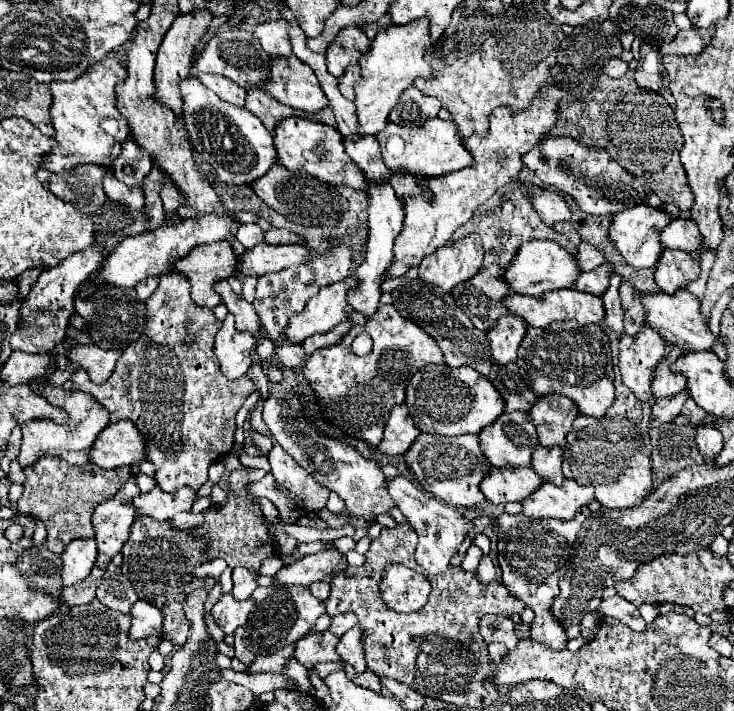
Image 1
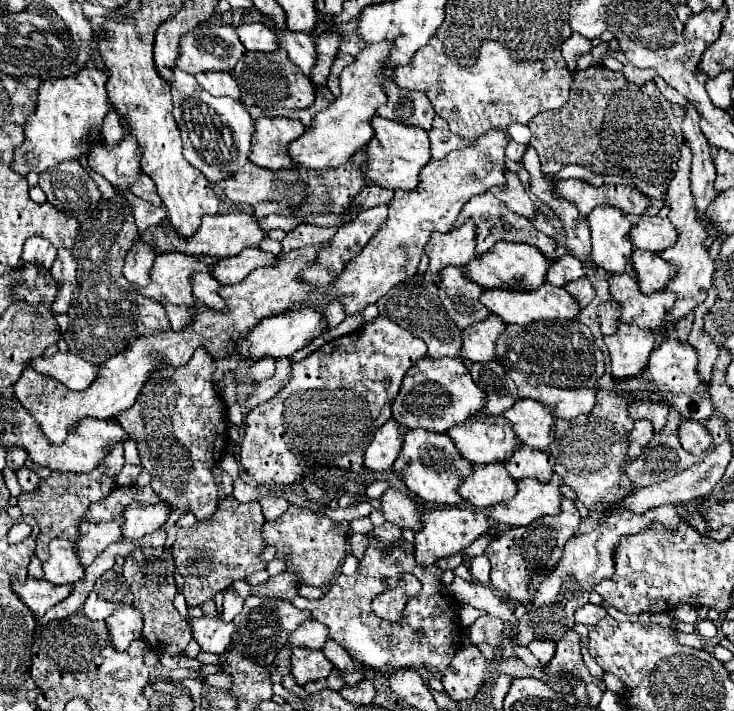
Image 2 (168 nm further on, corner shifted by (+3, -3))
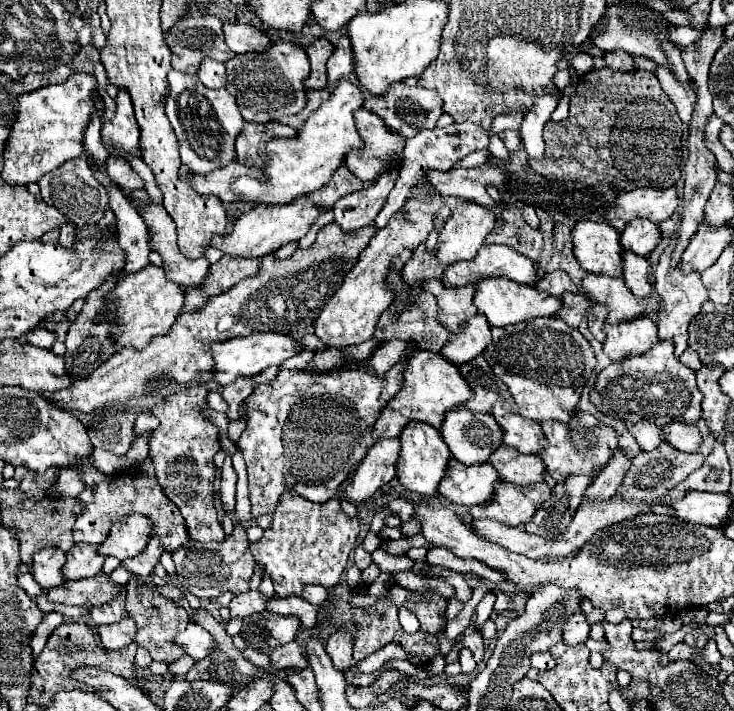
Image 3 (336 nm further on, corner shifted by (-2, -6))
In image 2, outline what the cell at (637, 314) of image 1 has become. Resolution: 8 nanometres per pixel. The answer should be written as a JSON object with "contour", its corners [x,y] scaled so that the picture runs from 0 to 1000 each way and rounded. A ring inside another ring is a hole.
{"contour":[[[827,422],[822,425],[816,433],[813,433],[813,444],[816,444],[816,461],[819,461],[819,470],[835,470],[838,467],[838,456],[843,450],[843,428],[835,425],[835,422]]]}

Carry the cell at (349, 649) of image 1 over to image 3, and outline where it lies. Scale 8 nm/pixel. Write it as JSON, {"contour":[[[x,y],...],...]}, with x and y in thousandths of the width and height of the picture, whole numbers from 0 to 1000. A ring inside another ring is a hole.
{"contour":[[[460,887],[452,890],[447,904],[444,904],[444,918],[452,927],[455,938],[463,944],[471,944],[480,932],[480,893],[474,887]]]}

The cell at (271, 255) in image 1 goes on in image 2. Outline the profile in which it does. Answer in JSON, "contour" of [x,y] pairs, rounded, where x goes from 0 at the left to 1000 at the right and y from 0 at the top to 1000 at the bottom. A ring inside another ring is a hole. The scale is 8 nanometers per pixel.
{"contour":[[[337,349],[323,360],[301,363],[290,374],[290,391],[298,399],[323,399],[328,397],[339,383],[345,383],[353,374],[369,374],[377,363],[369,354],[358,354],[353,349]]]}

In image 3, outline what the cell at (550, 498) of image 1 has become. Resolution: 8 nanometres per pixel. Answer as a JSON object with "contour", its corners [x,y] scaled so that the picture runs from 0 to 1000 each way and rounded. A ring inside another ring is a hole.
{"contour":[[[678,677],[676,702],[668,710],[643,713],[643,727],[673,730],[695,741],[708,741],[722,736],[728,722],[749,699],[752,691],[744,679],[711,685],[711,682],[695,682],[689,677]]]}

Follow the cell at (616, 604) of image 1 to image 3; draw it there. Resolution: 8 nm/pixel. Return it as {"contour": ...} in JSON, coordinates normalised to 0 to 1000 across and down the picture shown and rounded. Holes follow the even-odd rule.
{"contour":[[[782,862],[777,868],[777,873],[771,873],[768,902],[774,907],[787,907],[787,904],[798,904],[801,896],[804,896],[804,876],[798,873],[798,865],[796,862]]]}

